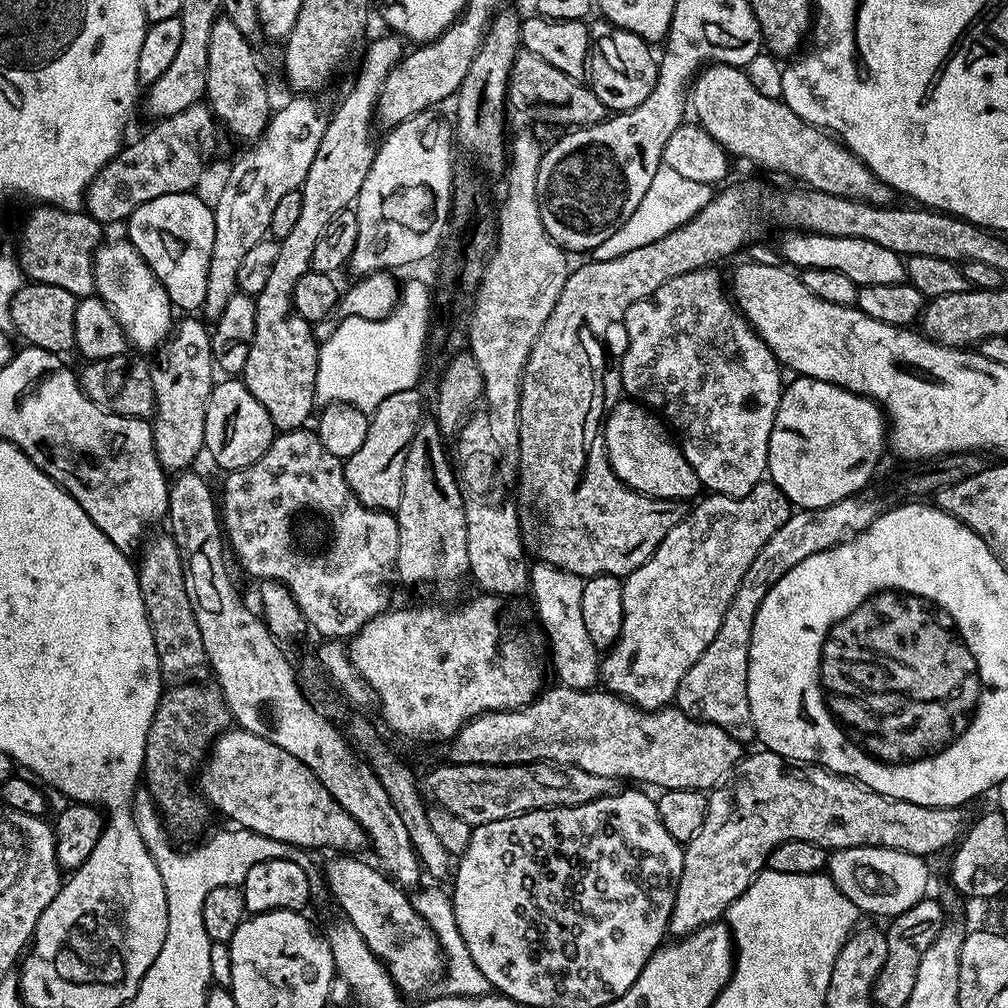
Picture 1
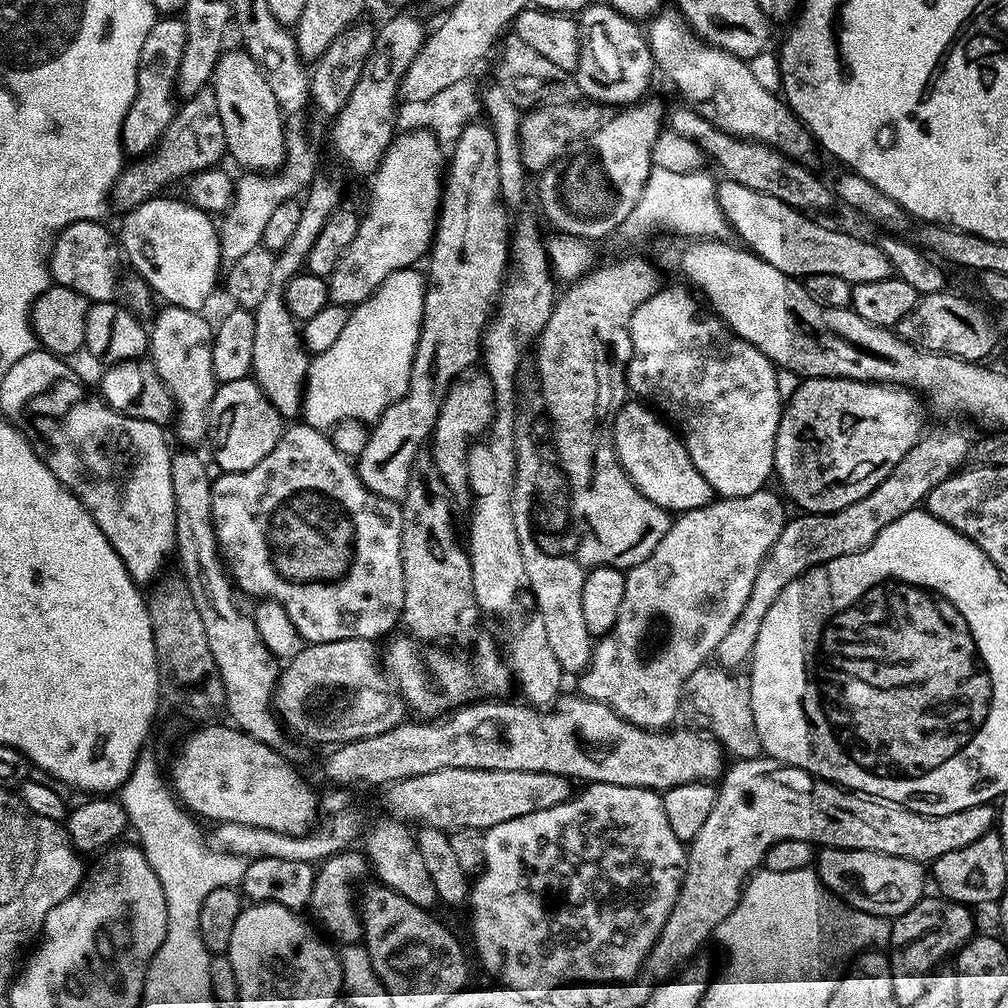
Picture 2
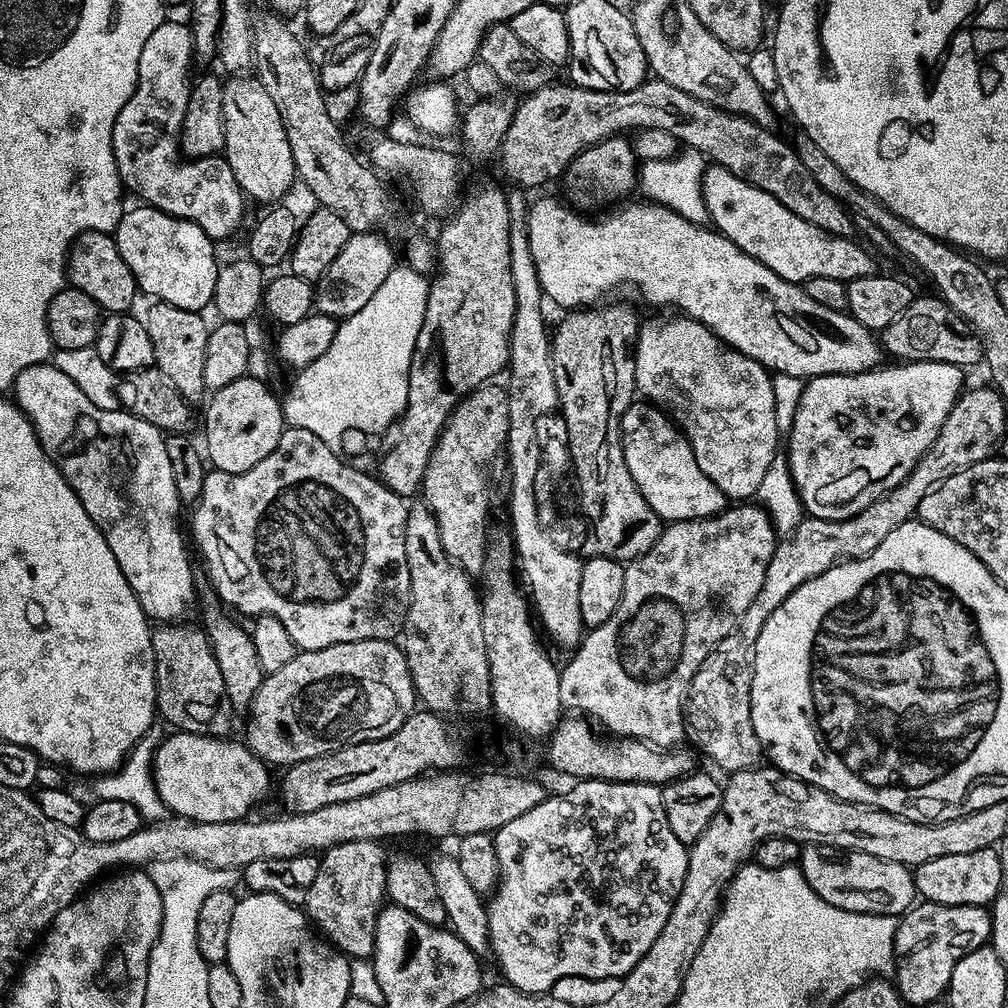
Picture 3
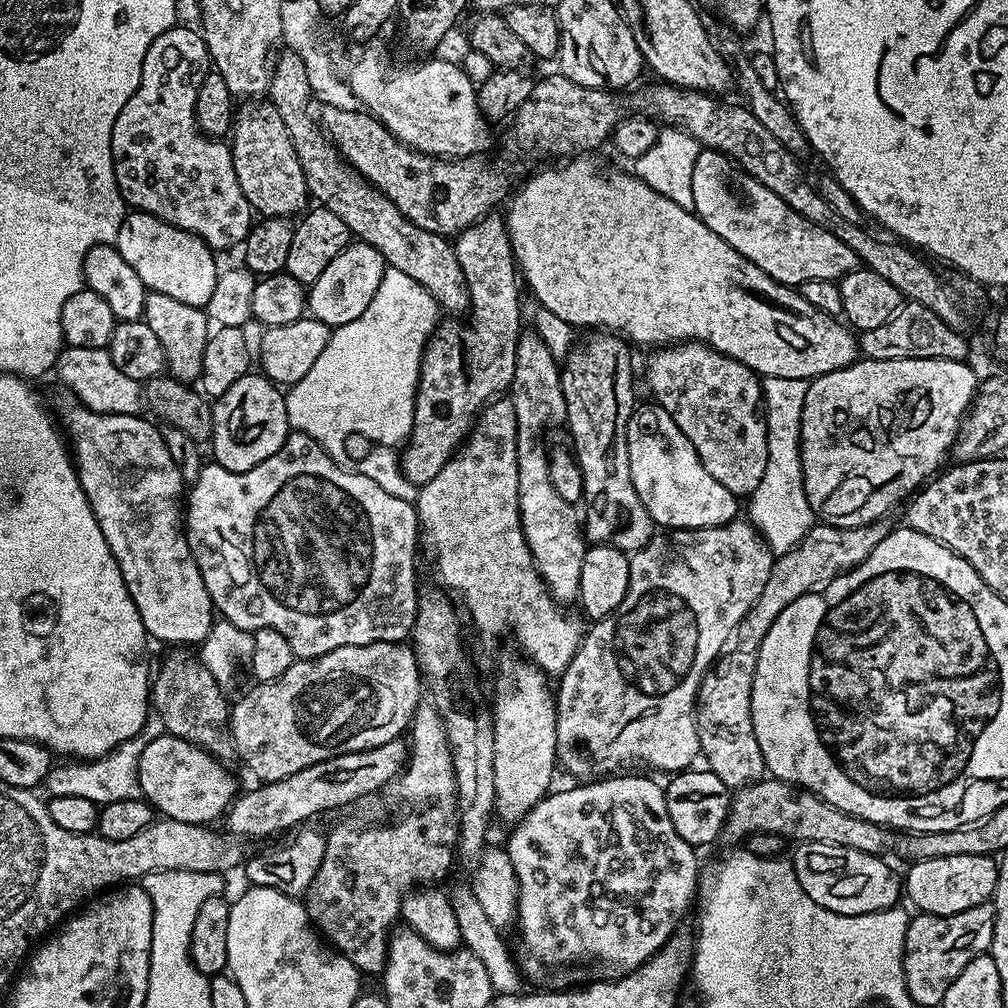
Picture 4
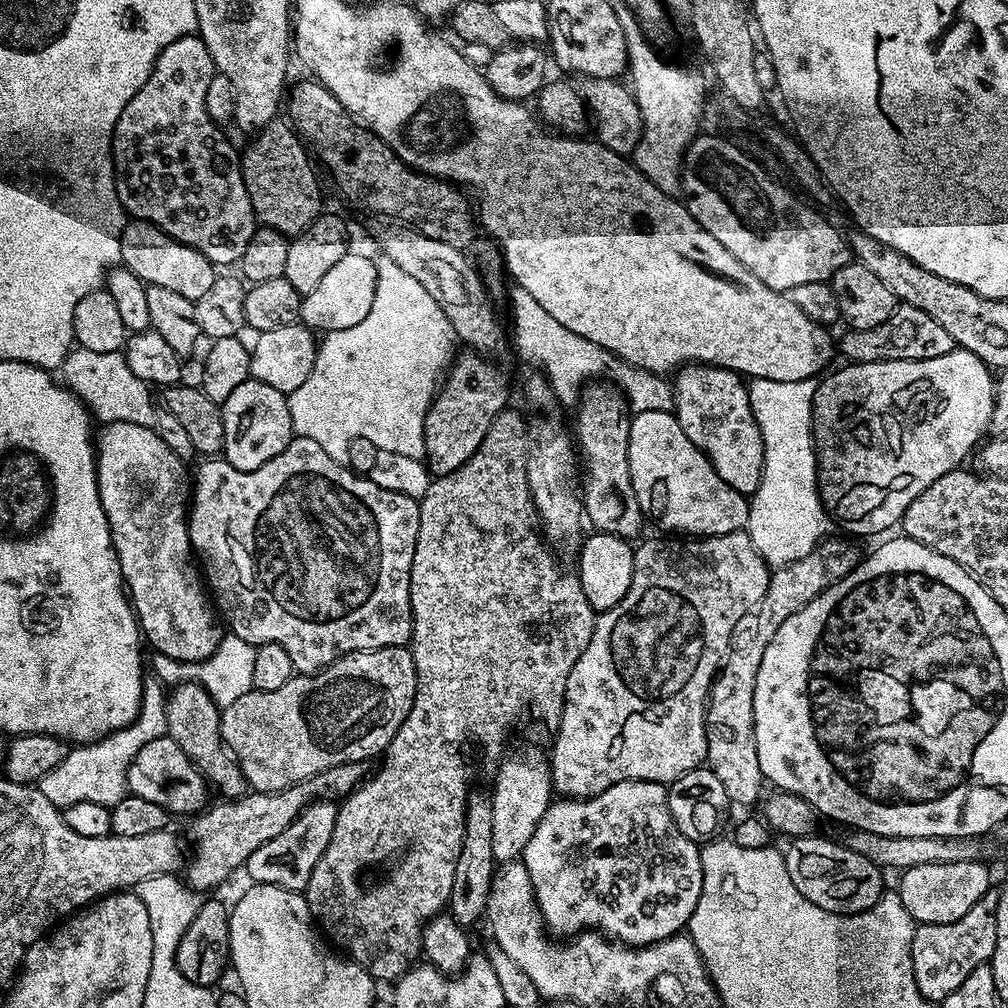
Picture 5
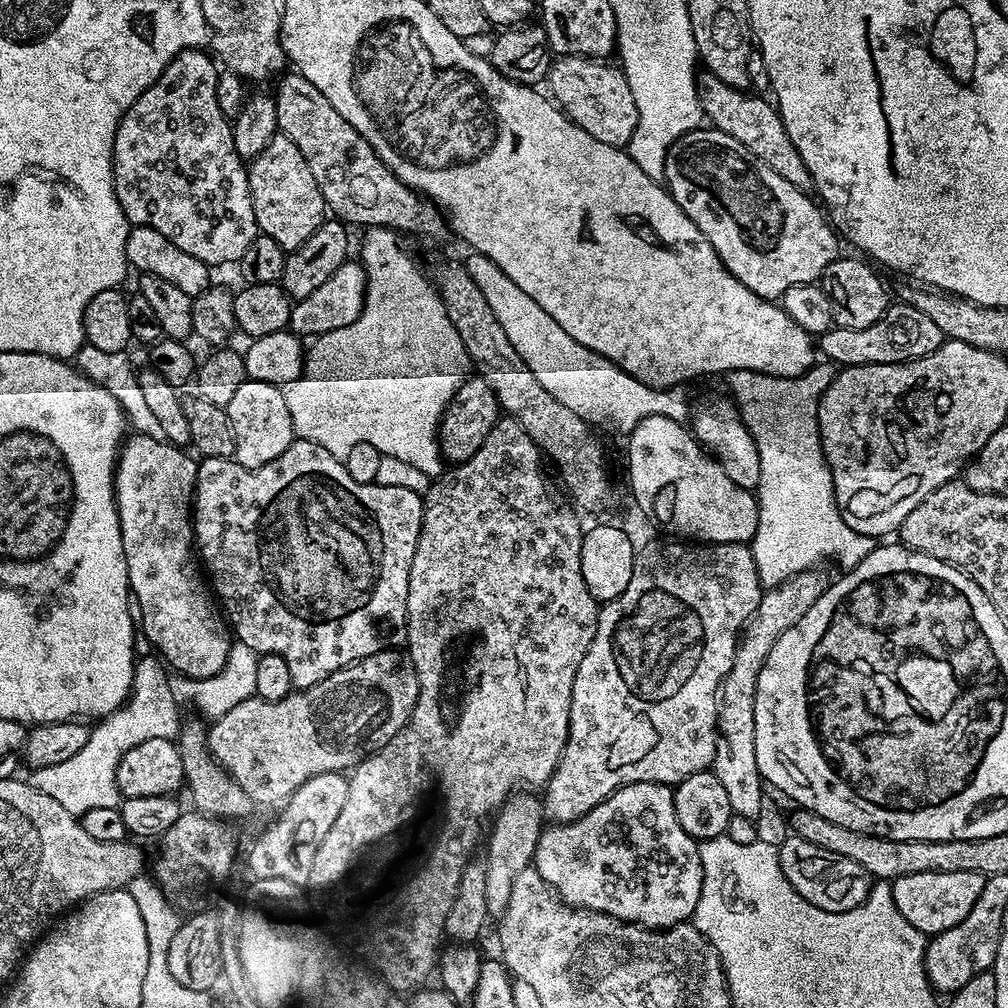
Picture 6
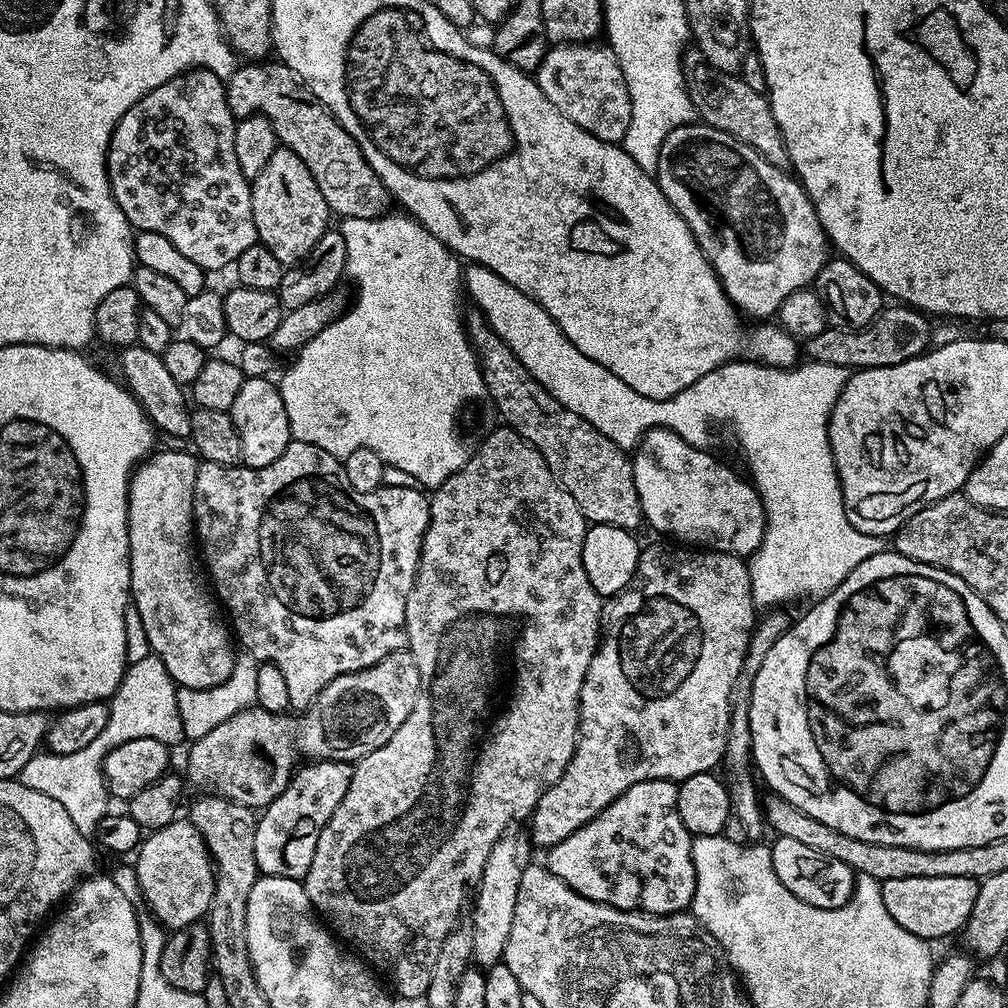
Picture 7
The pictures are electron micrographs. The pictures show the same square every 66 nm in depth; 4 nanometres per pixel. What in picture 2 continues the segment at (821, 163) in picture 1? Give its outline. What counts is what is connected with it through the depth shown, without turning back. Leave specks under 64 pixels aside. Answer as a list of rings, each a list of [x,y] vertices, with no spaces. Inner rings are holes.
[[[675,6],[661,8],[647,24],[646,35],[653,65],[659,71],[661,68],[672,79],[677,90],[688,99],[685,101],[698,114],[702,114],[702,118],[726,130],[726,134],[743,136],[746,140],[759,140],[762,144],[777,148],[791,160],[811,161],[812,148],[814,149],[812,133],[777,93],[765,90],[754,79],[746,60],[705,44]]]

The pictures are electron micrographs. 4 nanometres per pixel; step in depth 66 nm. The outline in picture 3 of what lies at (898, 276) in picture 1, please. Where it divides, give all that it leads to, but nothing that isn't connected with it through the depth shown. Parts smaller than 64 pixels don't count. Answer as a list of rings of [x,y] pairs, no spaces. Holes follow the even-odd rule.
[[[709,163],[705,167],[702,194],[706,202],[708,219],[714,225],[715,231],[734,242],[734,246],[738,246],[746,254],[750,254],[750,258],[762,262],[762,266],[774,270],[774,274],[778,274],[791,284],[803,285],[804,281],[810,278],[838,278],[847,282],[854,278],[866,278],[877,271],[876,264],[872,261],[873,253],[863,243],[855,244],[855,239],[835,236],[818,226],[810,226],[810,222],[805,222],[803,218],[798,218],[798,214],[786,210],[786,206],[782,206],[778,198],[730,174],[730,170],[726,170],[721,164]]]

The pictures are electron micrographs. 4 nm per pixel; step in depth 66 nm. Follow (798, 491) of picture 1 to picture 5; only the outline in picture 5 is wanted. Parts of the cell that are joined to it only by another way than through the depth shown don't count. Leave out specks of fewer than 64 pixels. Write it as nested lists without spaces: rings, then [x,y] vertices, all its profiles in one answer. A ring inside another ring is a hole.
[[[959,346],[950,354],[942,354],[942,358],[903,360],[902,362],[866,362],[865,364],[848,362],[843,366],[845,368],[840,368],[837,372],[829,371],[817,383],[812,403],[812,442],[816,447],[820,501],[824,503],[824,509],[828,511],[829,517],[835,523],[837,520],[846,531],[853,532],[853,534],[848,534],[853,537],[876,536],[879,532],[886,531],[887,528],[895,529],[899,525],[900,519],[904,517],[906,506],[910,506],[910,502],[914,502],[914,498],[918,498],[918,494],[922,494],[922,490],[926,490],[926,486],[938,482],[938,478],[942,478],[942,474],[959,469],[963,465],[960,463],[971,454],[972,447],[974,447],[974,452],[977,445],[981,443],[980,435],[985,435],[988,432],[988,423],[996,401],[994,372],[982,362],[982,358],[970,354],[965,348]]]

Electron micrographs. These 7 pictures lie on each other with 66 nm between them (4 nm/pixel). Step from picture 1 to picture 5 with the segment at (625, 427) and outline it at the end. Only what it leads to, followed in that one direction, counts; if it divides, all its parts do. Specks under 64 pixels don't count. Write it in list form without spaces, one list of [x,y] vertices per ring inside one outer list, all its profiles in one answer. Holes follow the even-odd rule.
[[[646,410],[645,412],[635,413],[631,417],[628,429],[630,430],[630,438],[628,439],[628,461],[630,462],[630,482],[634,486],[634,494],[638,498],[638,506],[646,513],[647,519],[652,520],[660,528],[665,528],[668,534],[683,534],[688,538],[703,538],[706,536],[721,536],[722,534],[730,534],[731,532],[739,532],[748,523],[748,506],[749,497],[734,490],[733,486],[728,485],[715,472],[715,468],[707,458],[704,452],[698,450],[698,446],[694,446],[694,442],[690,442],[690,438],[686,438],[686,434],[682,430],[682,426],[676,421],[672,412],[663,412],[662,410]]]

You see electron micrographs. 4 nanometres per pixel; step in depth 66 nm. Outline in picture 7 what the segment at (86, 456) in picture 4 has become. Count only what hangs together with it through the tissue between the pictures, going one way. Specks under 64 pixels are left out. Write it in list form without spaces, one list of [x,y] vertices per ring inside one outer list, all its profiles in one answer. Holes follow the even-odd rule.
[[[153,451],[148,459],[140,461],[136,465],[136,470],[132,474],[132,481],[128,484],[128,561],[130,562],[130,582],[132,583],[130,600],[134,605],[134,612],[136,608],[137,614],[140,615],[140,624],[144,627],[144,636],[148,639],[149,646],[152,647],[149,648],[151,655],[158,657],[164,663],[173,682],[182,687],[210,688],[227,680],[232,668],[234,668],[237,653],[235,651],[232,652],[234,636],[230,631],[229,621],[226,619],[213,589],[210,587],[209,577],[206,575],[205,569],[198,559],[198,548],[194,543],[192,511],[194,510],[194,482],[196,481],[196,465],[198,460],[191,451],[189,452]]]

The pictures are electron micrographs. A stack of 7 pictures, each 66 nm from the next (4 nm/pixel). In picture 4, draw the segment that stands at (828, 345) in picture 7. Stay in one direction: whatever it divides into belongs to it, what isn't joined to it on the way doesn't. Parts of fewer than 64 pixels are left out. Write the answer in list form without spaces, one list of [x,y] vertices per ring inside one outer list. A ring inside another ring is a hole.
[[[908,302],[901,306],[882,326],[859,333],[858,352],[863,359],[878,362],[895,360],[963,360],[967,361],[968,344],[964,332],[954,330],[926,306]]]

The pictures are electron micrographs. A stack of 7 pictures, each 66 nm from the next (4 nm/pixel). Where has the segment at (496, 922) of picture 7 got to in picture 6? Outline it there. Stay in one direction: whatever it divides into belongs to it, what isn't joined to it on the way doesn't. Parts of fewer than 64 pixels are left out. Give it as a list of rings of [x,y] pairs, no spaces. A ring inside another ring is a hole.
[[[520,790],[509,796],[496,813],[494,823],[486,836],[488,856],[483,859],[486,866],[486,906],[489,917],[499,918],[504,915],[506,902],[510,902],[514,878],[518,878],[518,874],[522,874],[522,870],[529,868],[536,859],[536,847],[545,824],[541,797],[528,790]]]

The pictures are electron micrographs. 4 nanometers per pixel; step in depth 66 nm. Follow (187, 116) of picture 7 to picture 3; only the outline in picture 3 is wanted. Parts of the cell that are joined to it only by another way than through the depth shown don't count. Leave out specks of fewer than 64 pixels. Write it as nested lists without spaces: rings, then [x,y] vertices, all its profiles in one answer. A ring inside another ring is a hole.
[[[172,18],[165,19],[163,24],[146,38],[146,46],[142,46],[142,54],[138,57],[138,82],[134,94],[130,94],[130,102],[122,106],[112,131],[112,153],[118,166],[121,185],[128,188],[136,196],[141,196],[143,203],[149,208],[157,208],[171,216],[194,222],[202,226],[209,238],[221,242],[232,236],[240,228],[244,220],[244,203],[246,197],[234,178],[234,170],[224,160],[223,155],[197,155],[185,158],[180,147],[180,133],[184,131],[186,110],[194,100],[194,38],[191,27],[187,23],[179,24]]]

